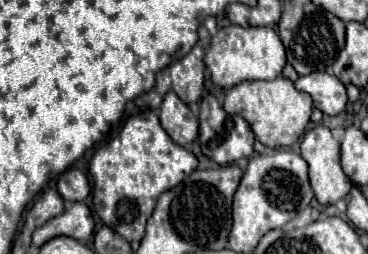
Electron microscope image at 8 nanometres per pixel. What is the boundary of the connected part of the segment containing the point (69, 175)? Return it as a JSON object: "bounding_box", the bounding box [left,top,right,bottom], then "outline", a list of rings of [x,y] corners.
{"bounding_box":[57,168,89,202],"outline":[[[77,168],[65,170],[57,180],[57,192],[67,202],[83,202],[89,196],[89,190],[87,176]]]}

